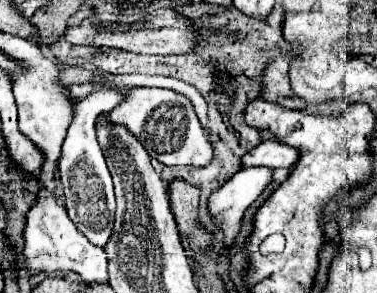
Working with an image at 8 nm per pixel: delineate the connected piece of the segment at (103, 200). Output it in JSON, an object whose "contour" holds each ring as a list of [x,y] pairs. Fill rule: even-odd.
{"contour":[[[109,82],[99,84],[97,90],[87,94],[85,98],[75,102],[73,110],[73,122],[67,130],[65,142],[63,142],[63,152],[59,158],[59,172],[61,172],[61,182],[65,186],[65,200],[67,200],[67,212],[71,222],[77,226],[77,230],[89,238],[91,244],[103,248],[113,232],[113,222],[115,222],[115,196],[113,196],[113,182],[111,174],[105,164],[105,156],[97,144],[95,136],[95,118],[101,112],[113,110],[119,102],[123,102],[125,88],[113,86]]]}

